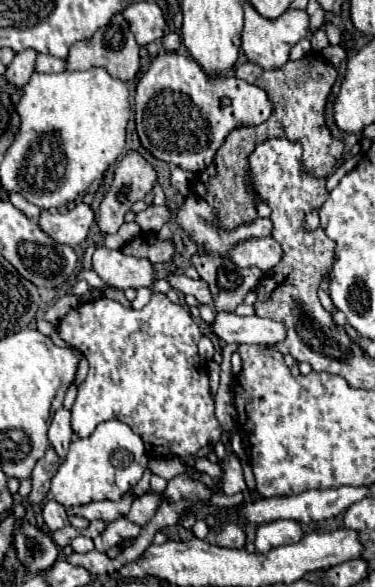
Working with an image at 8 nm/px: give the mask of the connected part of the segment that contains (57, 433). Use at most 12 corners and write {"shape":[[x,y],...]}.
{"shape":[[61,407],[49,425],[49,443],[63,459],[71,443],[71,411]]}

